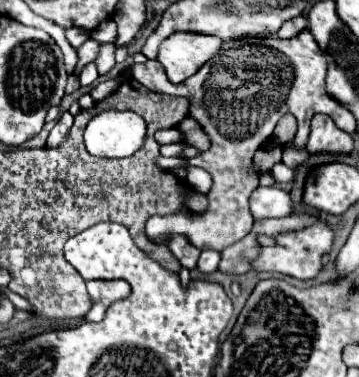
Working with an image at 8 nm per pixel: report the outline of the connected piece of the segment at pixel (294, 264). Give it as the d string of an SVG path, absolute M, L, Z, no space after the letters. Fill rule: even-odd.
M316 222L316 224L312 224L312 226L304 228L304 230L298 230L298 232L280 234L276 238L274 248L262 248L260 256L252 262L252 268L254 270L270 270L270 272L278 272L278 274L290 274L290 276L300 278L300 280L310 280L322 268L320 256L324 252L330 252L332 238L334 238L332 228L328 228L322 222Z

